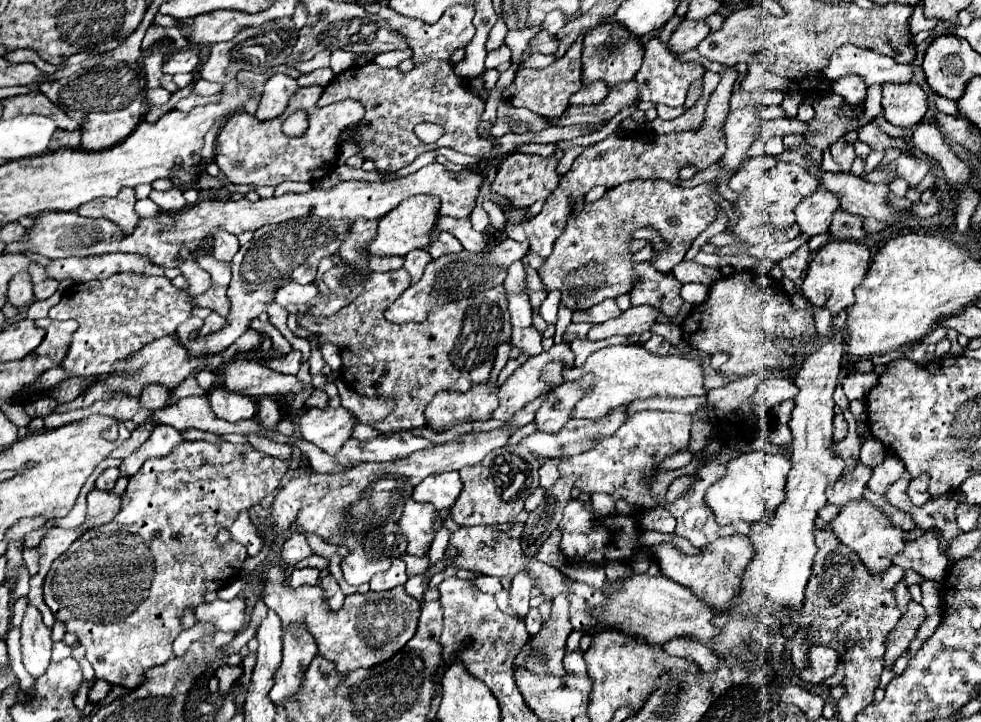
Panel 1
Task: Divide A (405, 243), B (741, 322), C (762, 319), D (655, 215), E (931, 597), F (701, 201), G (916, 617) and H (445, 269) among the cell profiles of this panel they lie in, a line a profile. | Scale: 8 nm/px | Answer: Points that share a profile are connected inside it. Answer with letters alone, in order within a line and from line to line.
A
B C
D F
E
G
H

